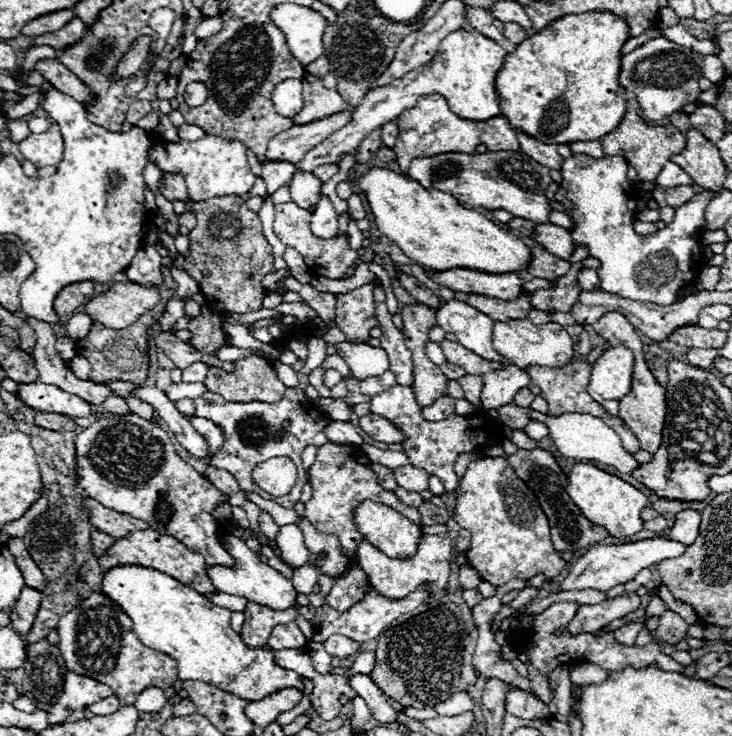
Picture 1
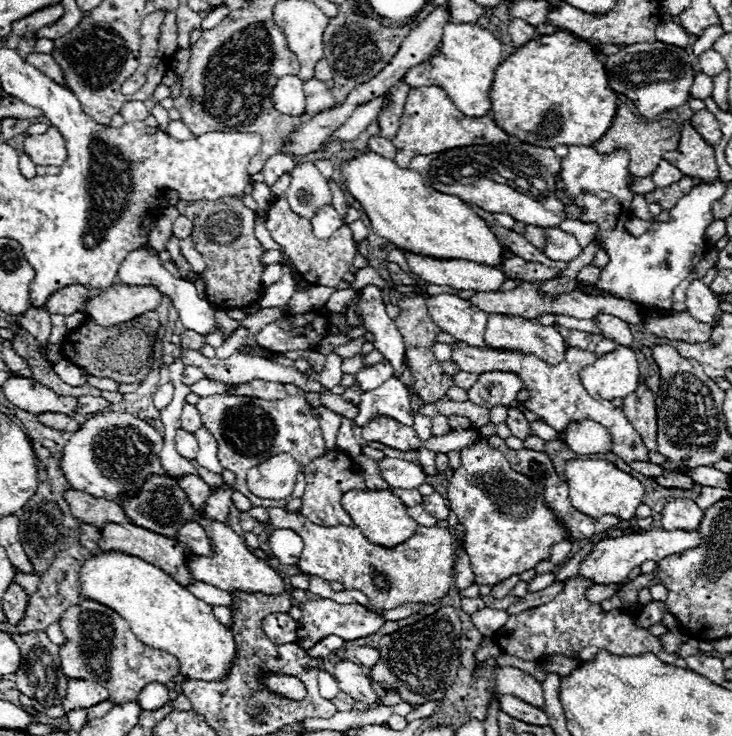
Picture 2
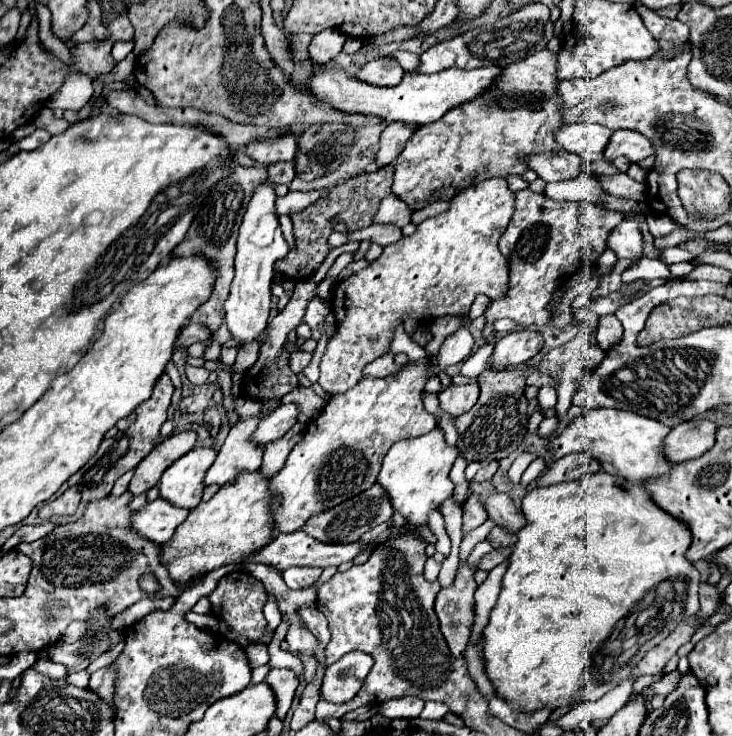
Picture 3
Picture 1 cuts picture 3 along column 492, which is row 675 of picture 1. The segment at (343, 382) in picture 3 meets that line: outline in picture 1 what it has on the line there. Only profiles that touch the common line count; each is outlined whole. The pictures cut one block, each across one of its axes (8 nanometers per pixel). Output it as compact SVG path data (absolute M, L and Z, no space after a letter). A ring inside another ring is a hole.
M136 564L114 566L104 574L100 592L106 592L130 616L142 644L178 662L178 680L202 680L244 700L260 700L288 687L305 691L302 678L292 670L280 668L272 656L272 650L280 648L306 648L308 642L296 622L274 626L268 646L250 650L238 632L230 628L230 610L214 606L208 598L164 572Z

